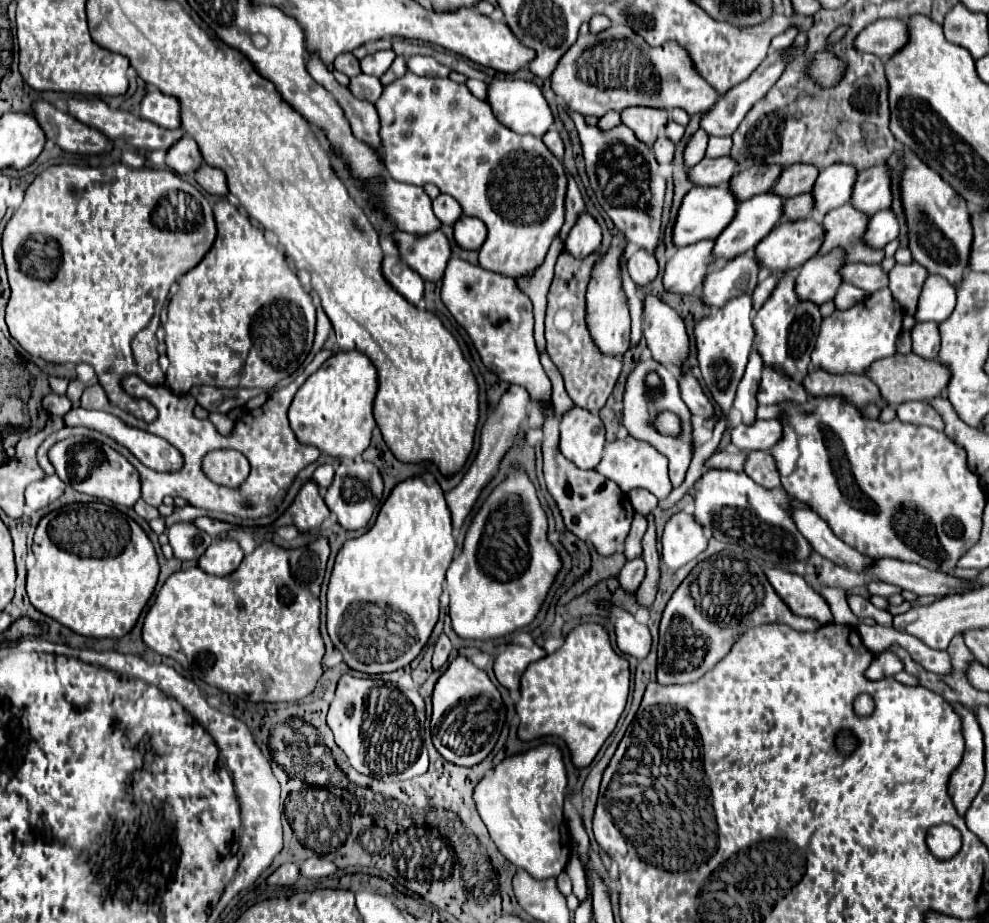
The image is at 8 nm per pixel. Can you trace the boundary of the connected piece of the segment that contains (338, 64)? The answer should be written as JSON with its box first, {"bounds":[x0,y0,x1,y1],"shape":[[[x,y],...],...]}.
{"bounds":[333,53,361,77],"shape":[[[341,53],[341,55],[335,59],[333,65],[335,65],[337,71],[345,73],[347,77],[355,77],[355,75],[361,73],[361,69],[359,69],[359,61],[353,57],[353,53]]]}

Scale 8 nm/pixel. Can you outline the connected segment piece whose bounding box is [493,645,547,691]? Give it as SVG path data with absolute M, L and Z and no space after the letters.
M507 645L497 657L495 657L495 677L497 681L507 687L509 691L519 689L519 679L523 671L533 663L543 659L547 653L545 649L533 645L533 647L523 647L523 645Z

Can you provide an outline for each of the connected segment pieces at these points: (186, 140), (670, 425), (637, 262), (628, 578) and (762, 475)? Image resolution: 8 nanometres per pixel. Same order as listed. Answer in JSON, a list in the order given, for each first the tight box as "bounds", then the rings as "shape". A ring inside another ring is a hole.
[{"bounds":[165,135,203,175],"shape":[[[189,135],[181,137],[181,141],[177,141],[177,145],[173,145],[173,149],[169,149],[167,157],[165,157],[167,167],[177,171],[179,175],[193,173],[201,165],[201,161],[203,159],[197,149],[197,143]]]},{"bounds":[653,411,681,437],"shape":[[[663,411],[663,413],[657,413],[657,417],[653,419],[653,427],[659,433],[665,433],[669,437],[677,437],[681,433],[681,419],[671,411]]]},{"bounds":[627,249,657,285],"shape":[[[639,249],[635,251],[629,261],[627,261],[627,269],[629,269],[629,275],[631,279],[637,283],[637,285],[647,285],[651,283],[655,277],[657,277],[657,259],[653,255],[649,255],[647,251]]]},{"bounds":[619,559,645,593],"shape":[[[643,559],[627,561],[619,573],[619,583],[627,593],[637,593],[643,577],[645,577],[645,561]]]},{"bounds":[743,451,779,487],"shape":[[[751,451],[745,459],[745,467],[743,471],[757,481],[761,487],[779,487],[779,475],[777,475],[777,467],[773,463],[773,457],[769,451]]]}]

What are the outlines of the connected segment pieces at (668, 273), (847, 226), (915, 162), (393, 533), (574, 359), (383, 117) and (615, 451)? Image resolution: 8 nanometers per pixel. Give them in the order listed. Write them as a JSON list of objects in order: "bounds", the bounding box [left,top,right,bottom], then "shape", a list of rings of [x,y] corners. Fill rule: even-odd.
[{"bounds":[663,241,715,295],"shape":[[[697,241],[689,247],[681,247],[667,263],[663,285],[671,293],[691,295],[701,289],[703,279],[713,259],[715,241]]]},{"bounds":[819,203,885,263],"shape":[[[851,203],[839,209],[831,209],[823,219],[825,243],[819,253],[823,255],[835,247],[845,247],[849,261],[881,263],[885,257],[885,251],[865,245],[867,223],[869,223],[869,215],[855,209]]]},{"bounds":[901,155,973,287],"shape":[[[905,155],[903,165],[905,173],[901,189],[913,259],[929,273],[943,275],[953,287],[957,287],[969,271],[969,249],[973,245],[973,227],[967,203],[915,155]]]},{"bounds":[327,475,455,675],"shape":[[[423,475],[399,483],[383,503],[375,525],[359,539],[349,539],[341,547],[329,579],[327,633],[349,669],[381,675],[409,665],[421,653],[439,617],[439,597],[453,553],[455,539],[451,535],[451,513],[437,481],[431,475]],[[367,603],[403,613],[413,625],[413,639],[409,633],[409,639],[401,641],[399,647],[395,645],[393,651],[387,649],[387,659],[349,659],[347,645],[341,639],[341,623],[347,615],[347,607]]]},{"bounds":[545,251,621,411],"shape":[[[563,251],[555,265],[555,277],[549,289],[547,317],[545,317],[545,339],[547,353],[563,375],[565,389],[577,407],[587,411],[599,411],[607,397],[611,395],[617,377],[621,373],[619,357],[605,357],[593,345],[587,323],[585,323],[585,291],[591,277],[591,267],[597,263],[599,253],[591,253],[585,259],[575,259],[567,251]],[[563,311],[563,313],[561,313]]]},{"bounds":[375,71,567,281],"shape":[[[407,71],[405,77],[383,87],[375,109],[381,121],[379,137],[391,179],[417,187],[433,183],[441,193],[455,197],[465,215],[479,217],[487,225],[487,239],[479,247],[479,265],[483,269],[507,275],[515,281],[533,277],[565,223],[567,171],[545,143],[539,137],[505,129],[493,117],[485,101],[473,97],[463,83],[453,83],[447,77],[419,77]]]},{"bounds":[595,435,673,499],"shape":[[[627,435],[625,439],[615,439],[613,443],[607,443],[601,465],[597,465],[595,471],[615,481],[623,489],[623,493],[629,493],[635,487],[643,487],[651,491],[657,499],[665,499],[673,489],[667,477],[667,457],[661,455],[657,449],[653,449],[653,445],[649,445],[647,441],[633,439],[631,435]]]}]

